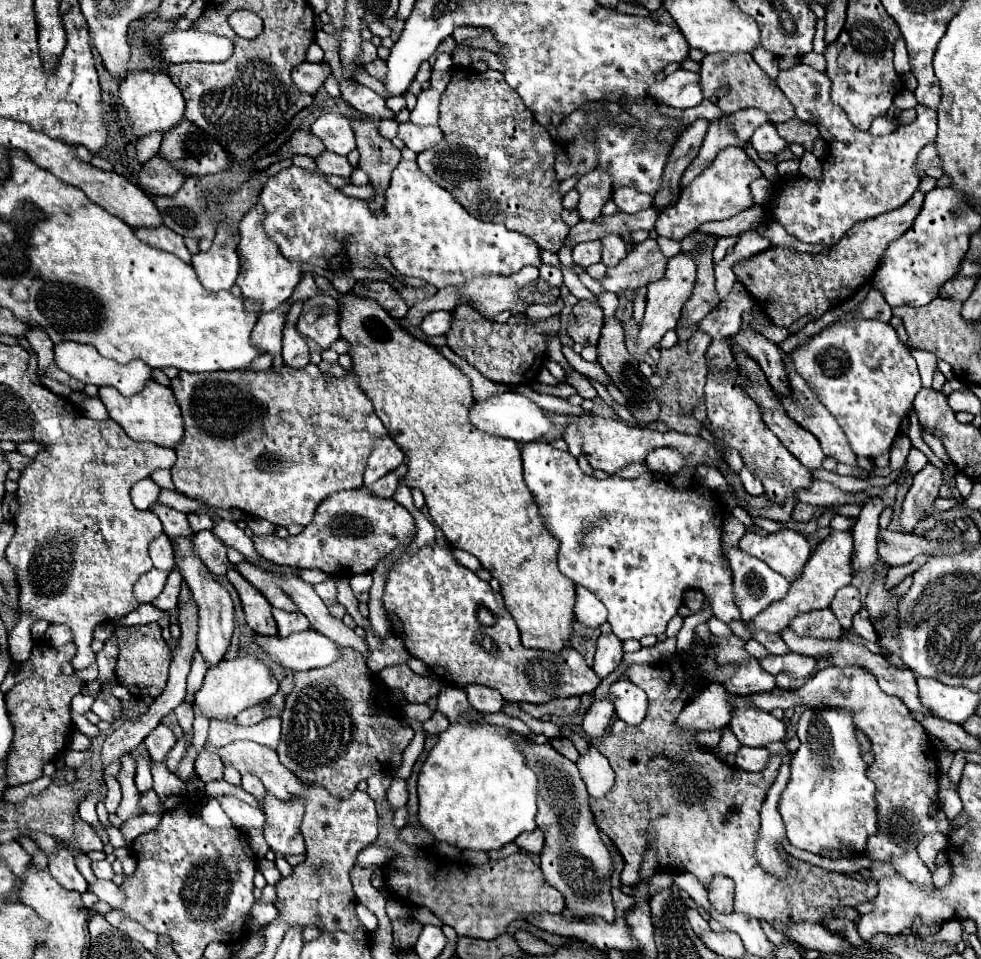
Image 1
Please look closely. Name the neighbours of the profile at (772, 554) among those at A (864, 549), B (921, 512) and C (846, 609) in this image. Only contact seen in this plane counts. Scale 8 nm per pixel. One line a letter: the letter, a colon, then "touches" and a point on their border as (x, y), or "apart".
A: apart
B: apart
C: apart

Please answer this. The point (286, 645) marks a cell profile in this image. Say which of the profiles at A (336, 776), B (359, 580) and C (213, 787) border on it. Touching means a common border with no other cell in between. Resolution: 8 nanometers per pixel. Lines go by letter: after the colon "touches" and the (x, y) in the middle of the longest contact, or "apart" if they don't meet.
A: touches (322, 666)
B: apart
C: apart

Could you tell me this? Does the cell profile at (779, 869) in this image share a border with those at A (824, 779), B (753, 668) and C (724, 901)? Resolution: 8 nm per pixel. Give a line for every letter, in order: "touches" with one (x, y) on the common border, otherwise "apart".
A: touches (780, 794)
B: touches (759, 829)
C: apart

